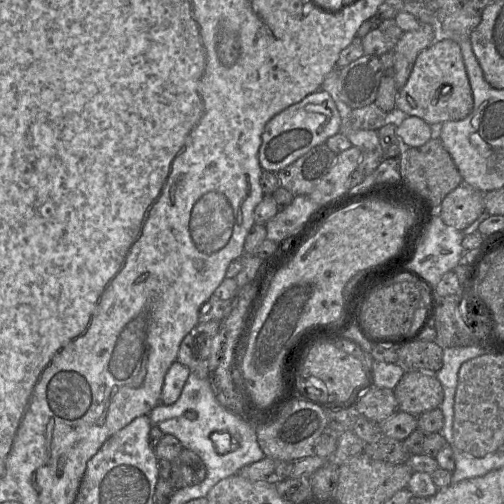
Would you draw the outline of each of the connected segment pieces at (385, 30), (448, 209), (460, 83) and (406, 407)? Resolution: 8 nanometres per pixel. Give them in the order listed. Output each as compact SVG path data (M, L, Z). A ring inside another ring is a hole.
M387 19L361 38L363 50L367 55L380 57L387 51L394 50L404 31L395 19Z
M462 183L448 193L439 206L443 222L463 231L484 212L484 193Z
M439 38L417 56L406 84L398 91L395 107L408 116L416 116L430 125L459 121L473 110L474 100L460 45Z
M406 370L394 388L398 410L416 417L424 412L439 408L444 392L436 373Z

